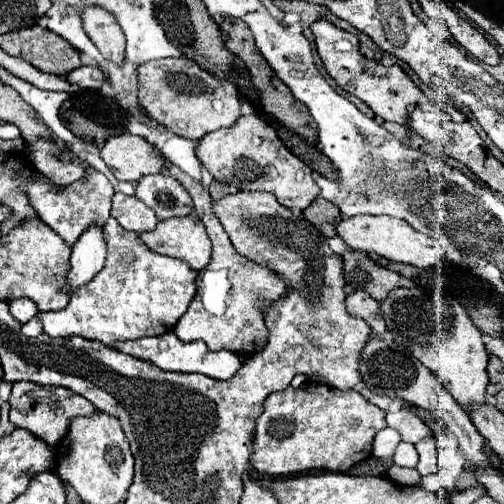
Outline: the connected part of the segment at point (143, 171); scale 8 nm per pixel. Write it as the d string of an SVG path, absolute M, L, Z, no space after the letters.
M128 131L106 139L100 157L118 181L138 181L142 175L160 173L164 167L158 151L146 139Z

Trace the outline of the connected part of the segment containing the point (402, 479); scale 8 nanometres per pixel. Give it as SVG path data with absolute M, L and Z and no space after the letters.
M392 465L388 469L388 477L400 485L418 485L420 483L420 473L416 469L406 469L406 467L398 467L398 465Z

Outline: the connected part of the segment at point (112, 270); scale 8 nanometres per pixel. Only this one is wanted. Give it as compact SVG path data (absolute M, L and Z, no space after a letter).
M112 217L106 221L104 233L108 255L102 271L72 293L66 309L38 315L44 333L50 337L80 335L90 341L100 341L106 347L114 347L118 341L134 341L172 331L196 295L194 281L198 273L182 259L154 253L142 243L138 233L120 227Z

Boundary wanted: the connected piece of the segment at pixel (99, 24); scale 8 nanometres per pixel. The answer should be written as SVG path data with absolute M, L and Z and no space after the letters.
M88 7L82 13L84 29L90 37L90 41L98 47L98 51L104 55L104 59L124 65L124 45L126 39L114 19L112 13L108 13L102 7Z

